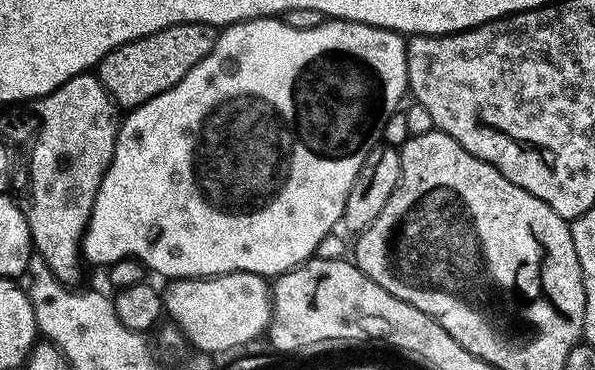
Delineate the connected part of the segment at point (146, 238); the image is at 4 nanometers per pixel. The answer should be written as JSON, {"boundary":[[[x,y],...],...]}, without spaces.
{"boundary":[[[279,18],[245,20],[241,24],[226,25],[216,35],[213,50],[169,90],[157,94],[140,108],[132,108],[122,117],[115,153],[107,173],[103,176],[93,202],[93,214],[83,235],[81,256],[88,265],[110,266],[126,260],[139,260],[148,273],[156,272],[167,276],[168,281],[197,278],[198,276],[220,276],[230,272],[252,272],[264,278],[280,276],[299,264],[312,259],[317,244],[326,235],[334,233],[342,221],[345,198],[357,170],[369,158],[369,150],[381,143],[385,122],[394,112],[400,111],[399,104],[408,95],[407,87],[407,40],[400,33],[387,28],[369,26],[352,20],[324,19],[321,26],[313,30],[293,30]]]}

